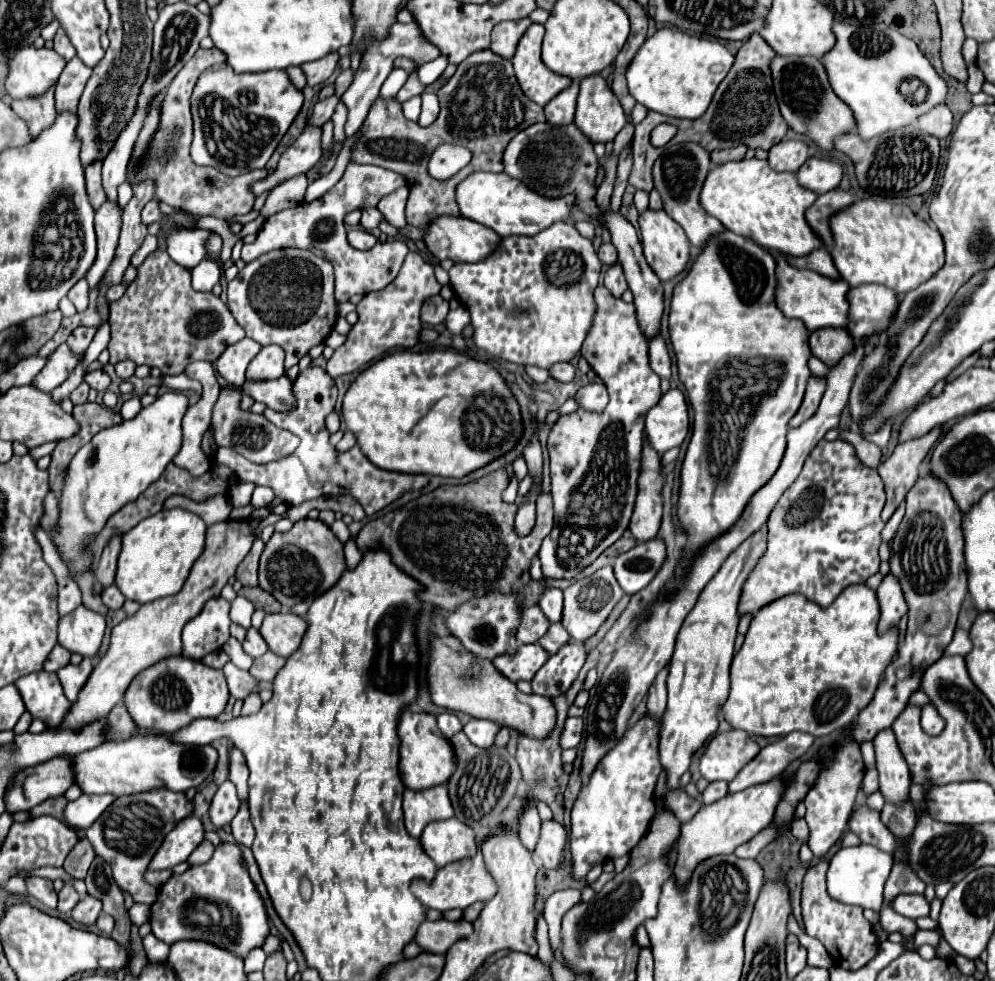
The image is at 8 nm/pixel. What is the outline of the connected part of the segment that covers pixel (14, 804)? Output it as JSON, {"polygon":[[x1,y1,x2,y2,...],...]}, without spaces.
{"polygon":[[56,756,40,766,22,770,14,786,4,794,8,812,30,810,48,798,62,796,72,786,72,756]]}

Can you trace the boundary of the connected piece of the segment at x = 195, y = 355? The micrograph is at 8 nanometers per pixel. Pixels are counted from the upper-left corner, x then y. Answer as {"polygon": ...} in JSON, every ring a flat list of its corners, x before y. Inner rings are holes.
{"polygon":[[160,250,138,266,136,280,126,294,110,304,110,328,110,364,128,358,136,364,156,366,162,374,180,374,194,360,214,362,226,346,246,336,228,306,212,292,196,292,190,286,190,270,180,268,168,252]]}

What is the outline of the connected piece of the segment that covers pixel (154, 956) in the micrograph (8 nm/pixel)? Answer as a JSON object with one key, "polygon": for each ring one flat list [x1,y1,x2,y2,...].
{"polygon":[[148,934,142,938,142,944,144,944,144,950,148,952,148,960,150,962,158,962,158,960,166,960,168,958,168,952,170,952,170,946,164,944,162,940,156,940,154,934]]}

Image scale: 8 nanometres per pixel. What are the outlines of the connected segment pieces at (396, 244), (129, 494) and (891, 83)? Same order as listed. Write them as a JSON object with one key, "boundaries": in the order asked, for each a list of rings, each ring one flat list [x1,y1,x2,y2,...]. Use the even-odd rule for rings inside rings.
{"boundaries":[[[350,162,344,176,340,178,340,182,334,188,330,188,322,198,318,198,314,202,302,202,294,208,288,208,288,210,282,210,282,212,270,216,264,222,262,230,258,232,258,238,254,242,242,246,242,260,248,264,272,250,304,248,304,250,314,252,316,256,322,256,324,260,328,260,334,266,336,304,348,302,354,294,380,290,396,278,396,274,408,254,408,246,395,239,387,240,385,243,378,241,366,252,356,250,354,246,350,246,350,242,346,238,344,218,352,210,376,206,382,196,388,196,402,186,406,186,406,180,398,172,392,172,392,170,386,170,380,166,360,166,360,164]],[[168,390,154,404,142,408,132,420,100,430,84,444,70,462,66,486,60,500,60,534,56,544,62,560,72,560,70,570,88,570,88,554,82,552,82,542,88,534,102,530,106,520,124,504,136,500,152,482,160,478,164,468,180,452,182,418,188,410,188,398,182,392]],[[836,22,834,34,836,46,822,58,822,62,826,66,834,92,852,108,856,118,856,134,862,140,872,140,872,136,904,128,916,122,924,112,928,112,928,108,946,104,950,90,948,82,936,72,932,62,924,56,914,40,902,36,884,22],[906,78,918,78,928,86,928,96,922,104,910,104,900,94,900,84]]]}

